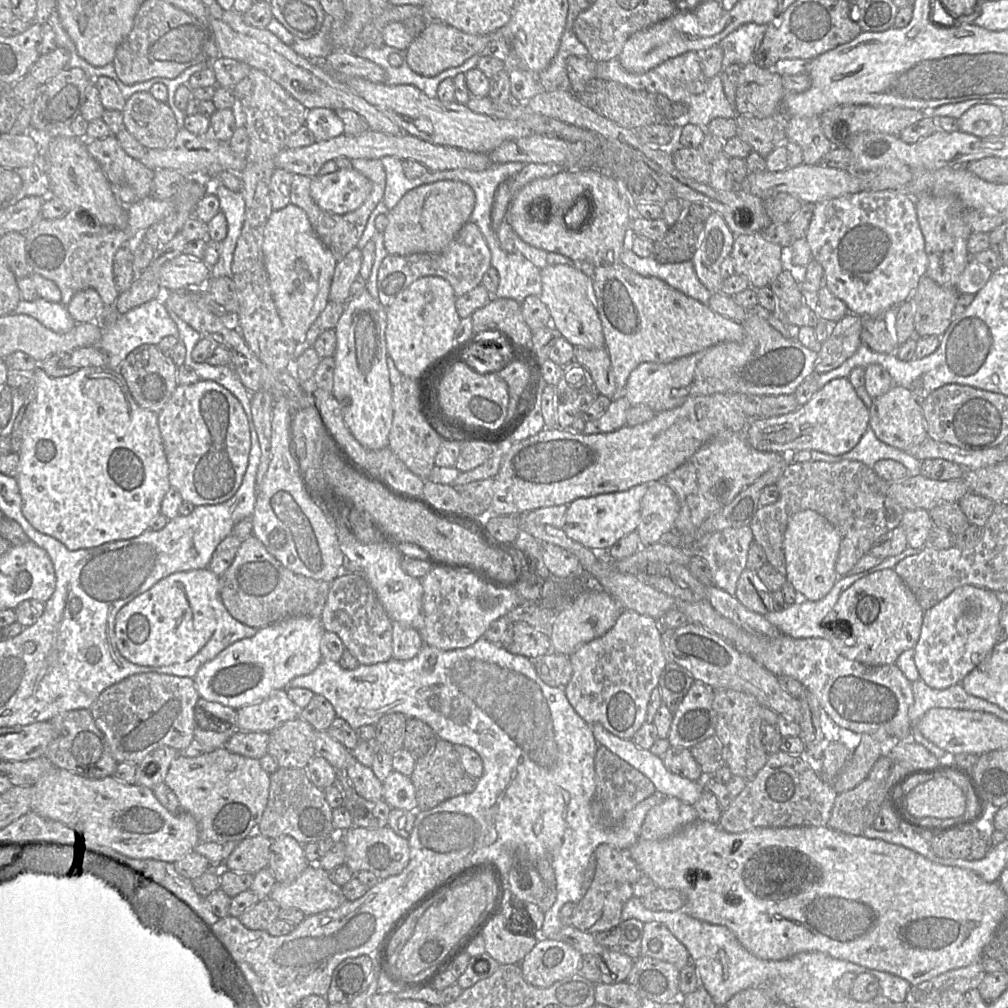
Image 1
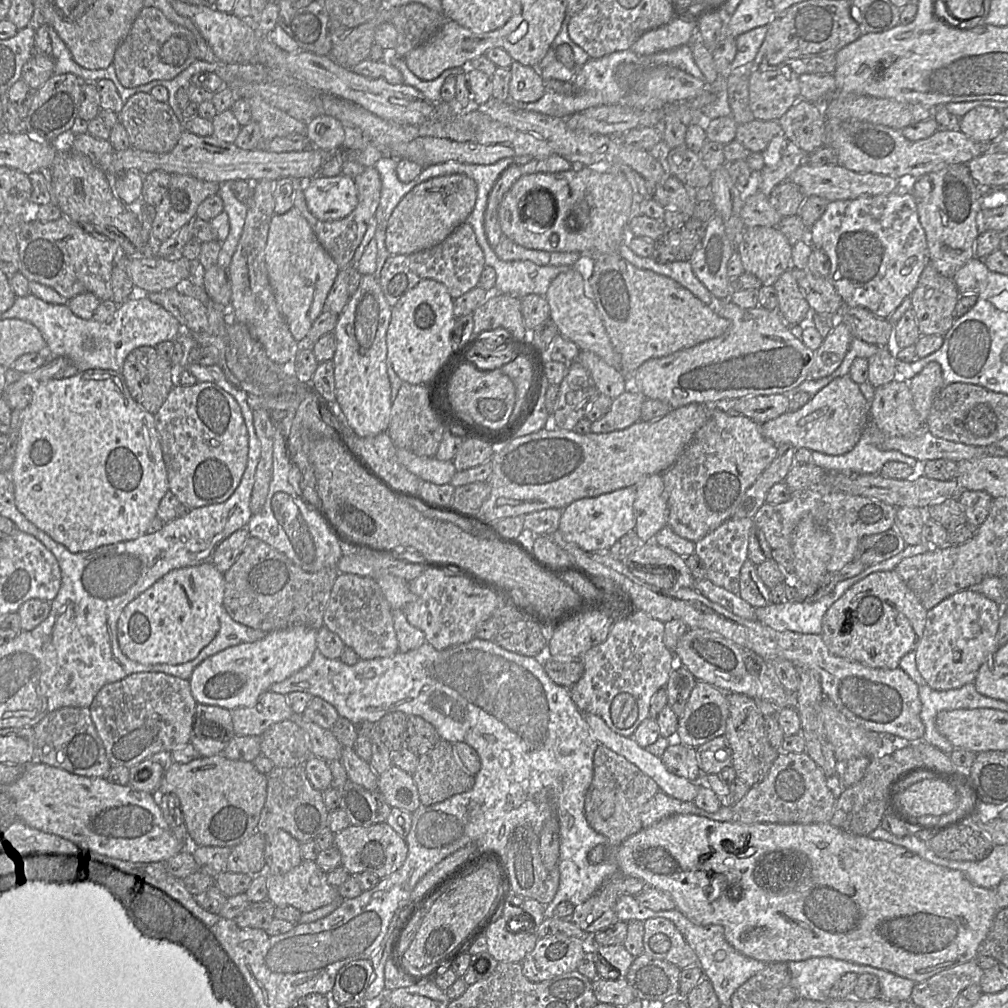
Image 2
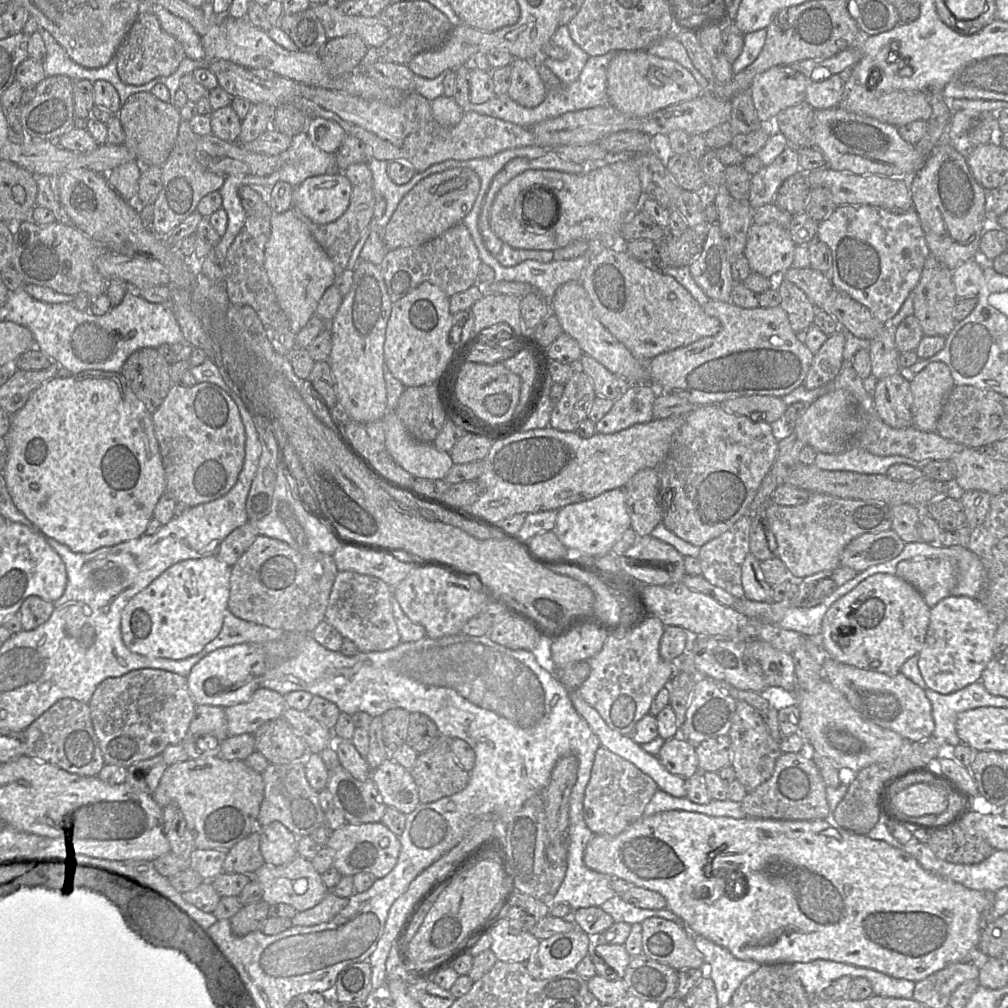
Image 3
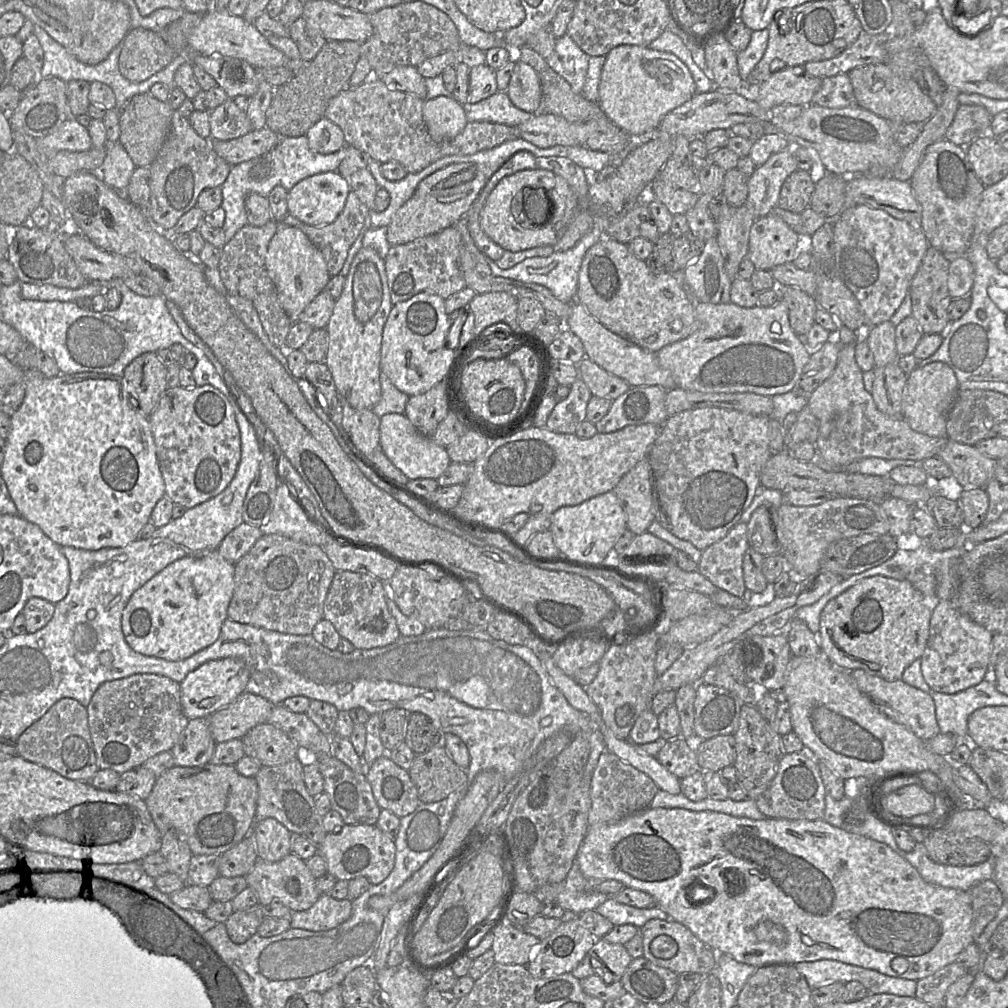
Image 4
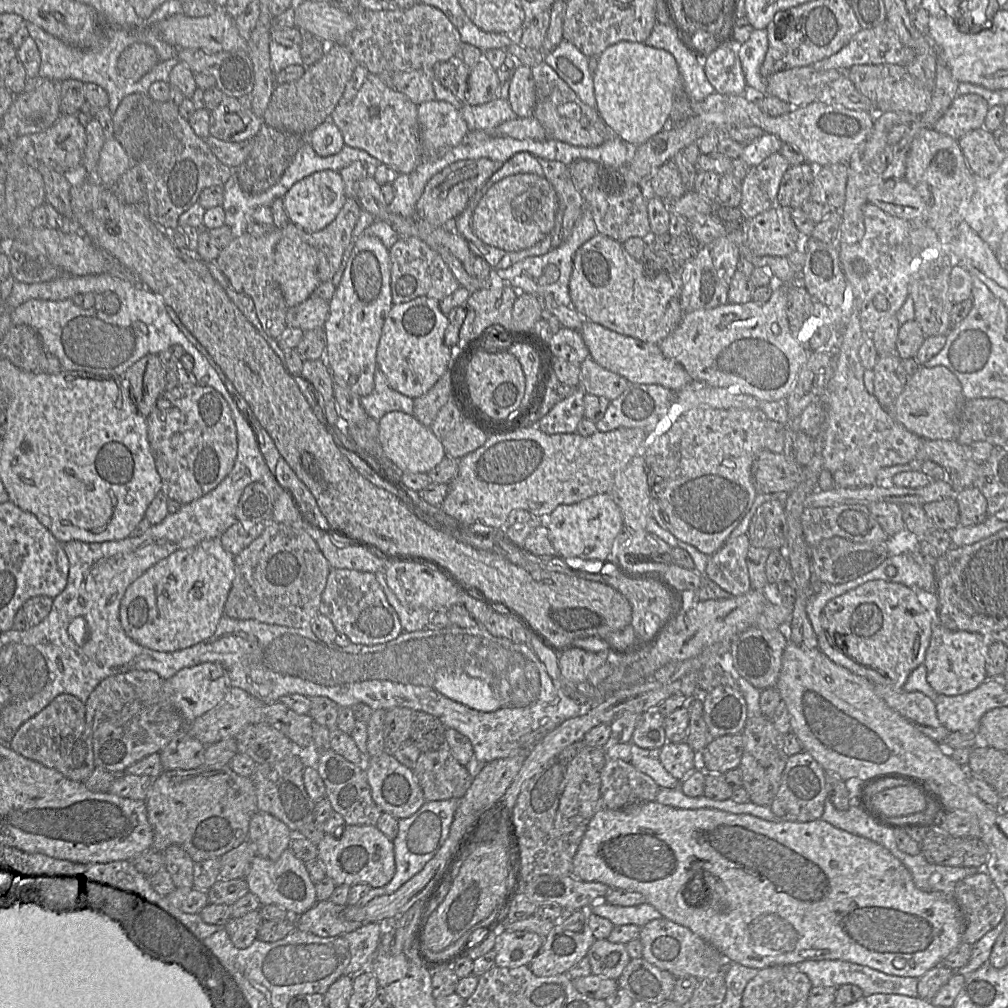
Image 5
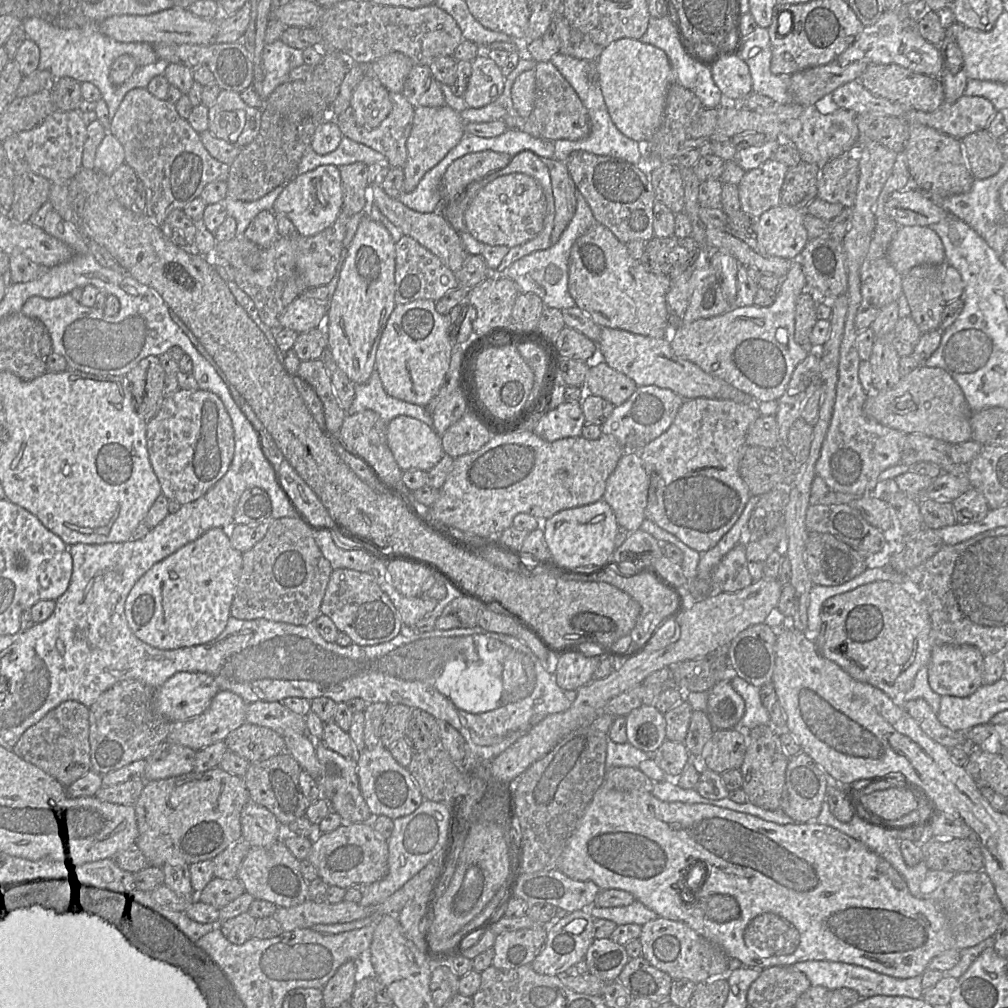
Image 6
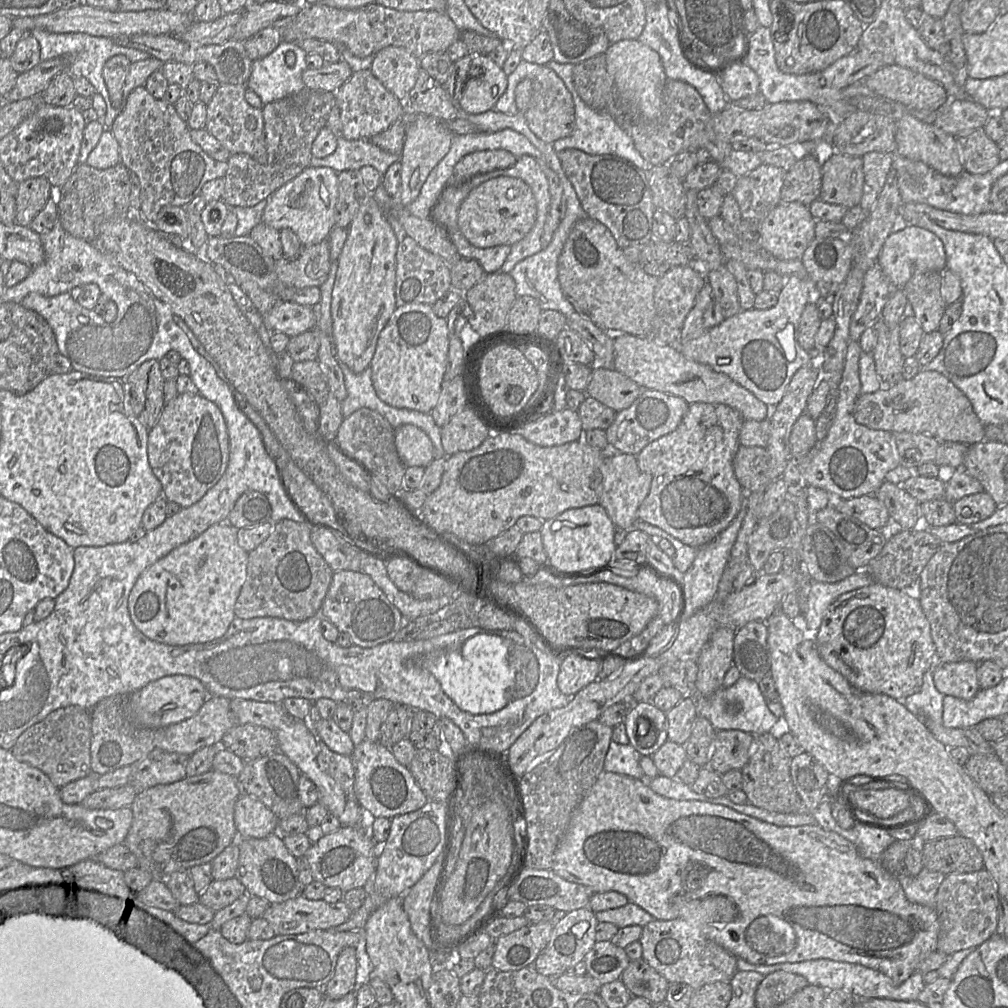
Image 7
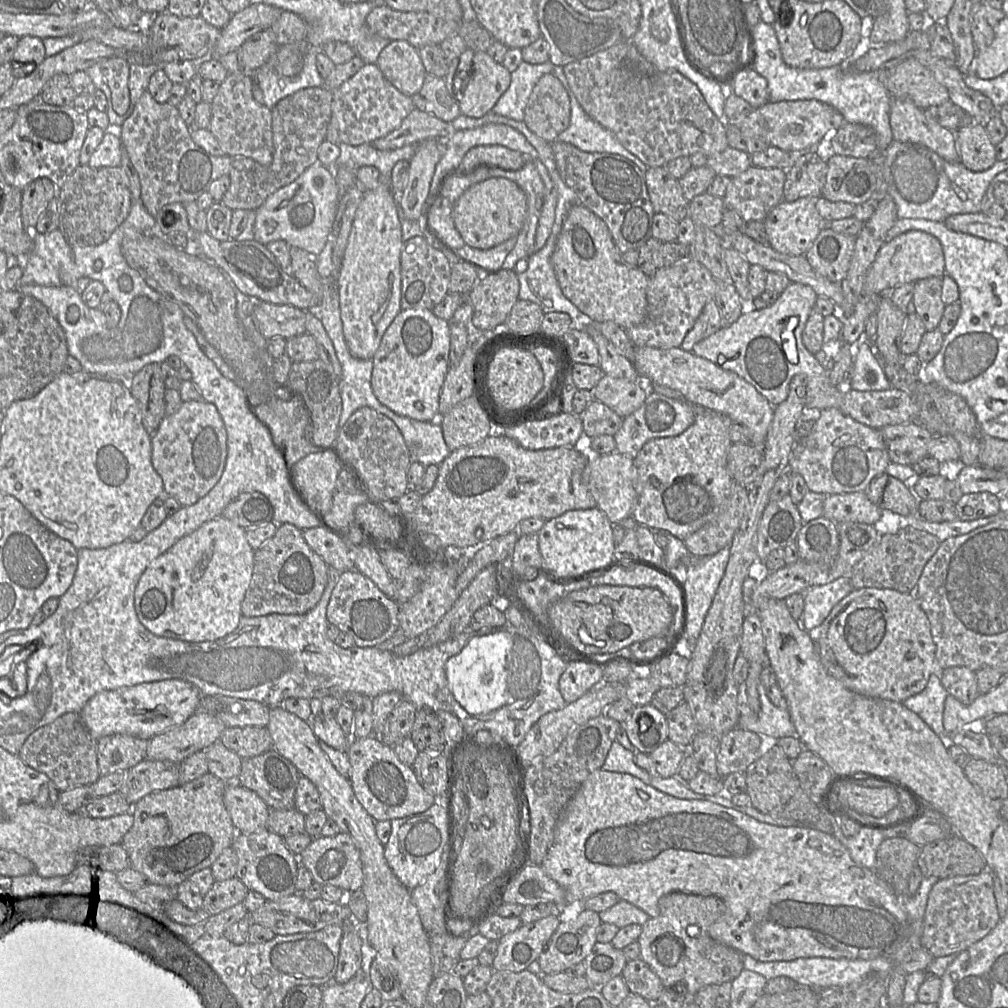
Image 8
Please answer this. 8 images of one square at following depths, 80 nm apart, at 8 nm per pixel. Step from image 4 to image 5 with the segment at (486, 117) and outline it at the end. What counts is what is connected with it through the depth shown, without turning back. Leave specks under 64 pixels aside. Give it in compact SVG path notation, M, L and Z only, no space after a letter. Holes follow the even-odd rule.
M500 97L477 106L465 103L460 111L470 132L491 132L500 124L518 118L509 101Z

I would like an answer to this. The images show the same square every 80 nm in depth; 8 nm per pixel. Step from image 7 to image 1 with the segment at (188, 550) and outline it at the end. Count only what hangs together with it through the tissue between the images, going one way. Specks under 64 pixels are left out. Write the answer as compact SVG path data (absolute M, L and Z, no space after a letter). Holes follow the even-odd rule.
M208 567L173 573L154 584L116 615L115 642L128 661L150 667L189 661L209 641L216 629L219 577Z

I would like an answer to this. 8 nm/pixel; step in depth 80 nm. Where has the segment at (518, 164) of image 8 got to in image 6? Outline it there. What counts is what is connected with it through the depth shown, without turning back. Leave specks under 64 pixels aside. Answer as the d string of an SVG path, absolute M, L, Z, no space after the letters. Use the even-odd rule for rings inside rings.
M487 150L470 153L456 159L442 178L442 201L461 195L471 183L505 168L512 158L506 153Z

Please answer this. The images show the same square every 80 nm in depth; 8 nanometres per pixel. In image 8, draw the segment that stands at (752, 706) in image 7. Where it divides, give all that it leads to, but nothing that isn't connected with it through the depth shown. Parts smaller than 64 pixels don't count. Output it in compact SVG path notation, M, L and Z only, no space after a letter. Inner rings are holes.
M745 682L739 684L739 719L735 728L755 732L764 738L797 737L789 711L776 707L765 694L765 687L761 683L758 684L758 693L760 711L755 713L748 704Z

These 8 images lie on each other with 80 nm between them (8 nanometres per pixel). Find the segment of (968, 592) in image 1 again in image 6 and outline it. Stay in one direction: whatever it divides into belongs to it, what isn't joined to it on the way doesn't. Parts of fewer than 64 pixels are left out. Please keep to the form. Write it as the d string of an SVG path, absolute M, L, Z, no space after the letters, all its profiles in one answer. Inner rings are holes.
M936 644L927 665L931 689L940 696L971 695L983 685L984 656L970 645Z

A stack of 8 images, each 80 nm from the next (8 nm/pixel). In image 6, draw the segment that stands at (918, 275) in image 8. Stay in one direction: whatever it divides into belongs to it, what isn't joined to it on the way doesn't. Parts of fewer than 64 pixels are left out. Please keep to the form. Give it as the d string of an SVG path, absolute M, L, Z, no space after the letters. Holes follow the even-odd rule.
M900 226L888 246L887 257L901 275L920 264L945 261L942 241L929 226Z

